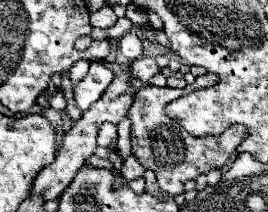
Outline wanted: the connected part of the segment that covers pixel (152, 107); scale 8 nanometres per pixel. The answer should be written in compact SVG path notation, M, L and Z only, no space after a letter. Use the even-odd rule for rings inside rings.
M204 74L198 76L196 82L192 86L186 86L184 90L176 90L176 88L156 88L156 86L148 86L136 92L134 96L134 104L128 112L128 118L132 122L132 130L130 130L130 138L132 138L132 154L138 158L138 162L146 168L152 170L156 174L158 186L168 192L170 196L182 194L184 192L184 182L186 180L196 180L200 174L206 174L212 168L222 168L228 164L230 156L234 154L236 146L250 134L244 126L230 126L224 134L220 136L204 136L204 138L194 138L190 136L182 126L178 126L174 120L170 120L164 114L164 106L188 92L194 92L198 88L206 88L206 86L214 86L218 82L218 76L214 74Z

